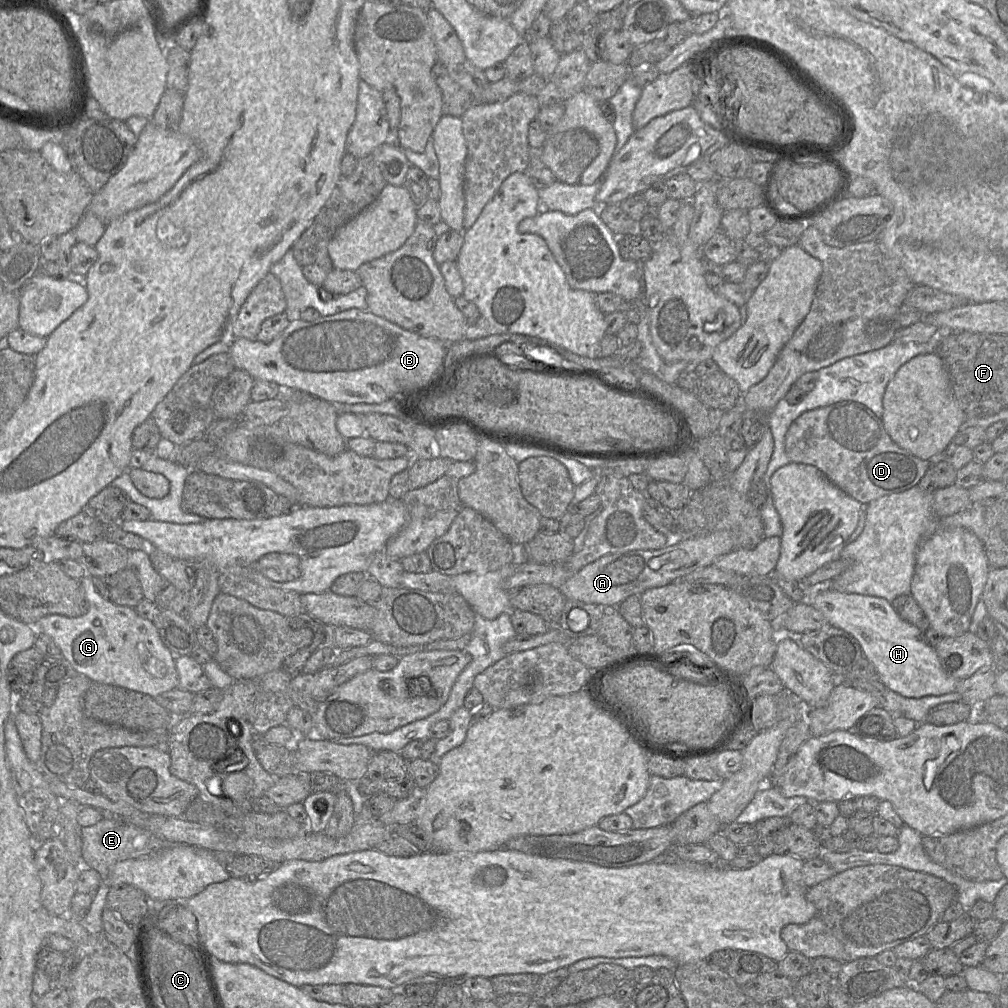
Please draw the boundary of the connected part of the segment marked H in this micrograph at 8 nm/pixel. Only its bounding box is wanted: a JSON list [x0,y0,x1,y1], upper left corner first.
[807,589,959,698]

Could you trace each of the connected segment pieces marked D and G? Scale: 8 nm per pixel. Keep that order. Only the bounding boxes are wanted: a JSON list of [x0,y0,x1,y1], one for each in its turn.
[[785,401,930,504],[31,575,179,698]]

